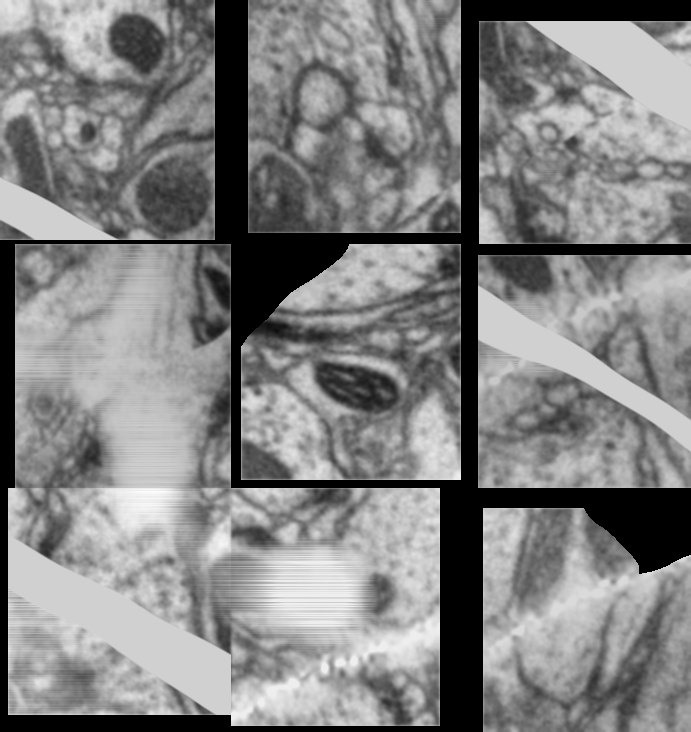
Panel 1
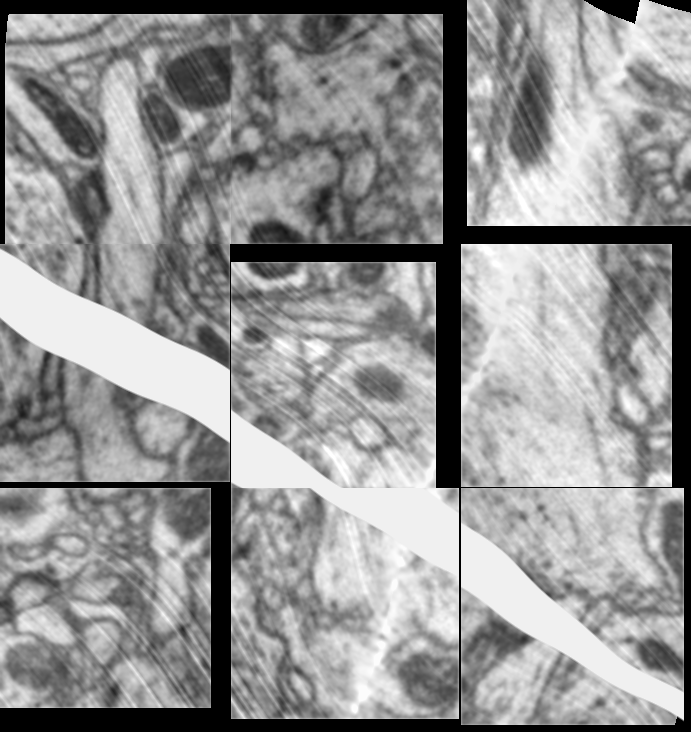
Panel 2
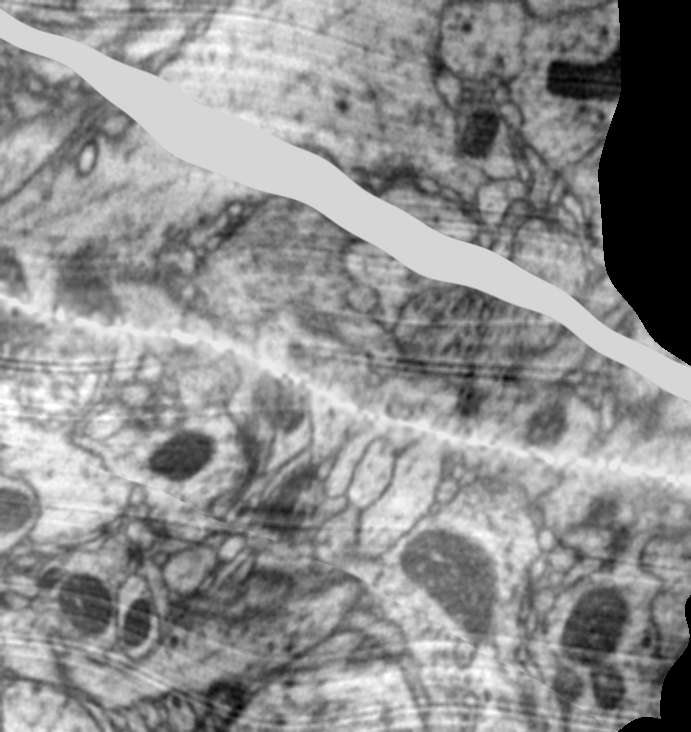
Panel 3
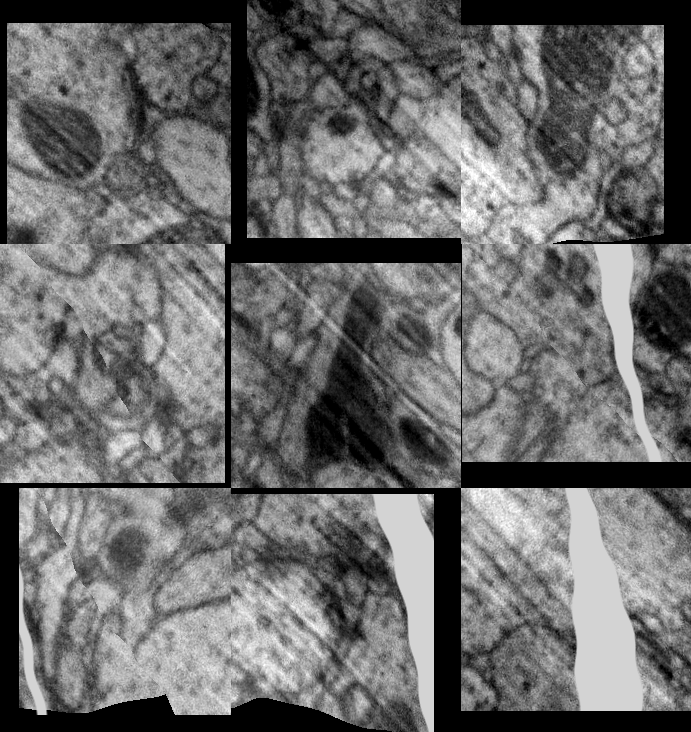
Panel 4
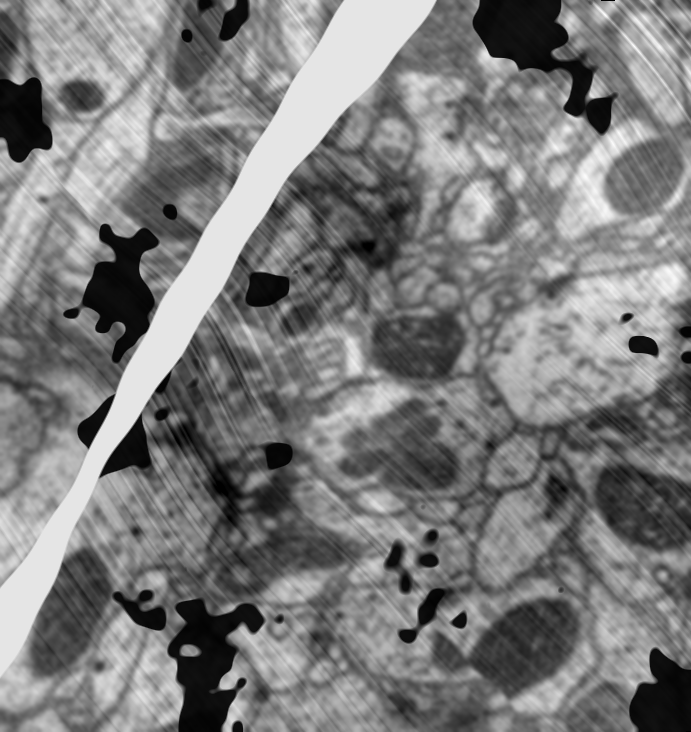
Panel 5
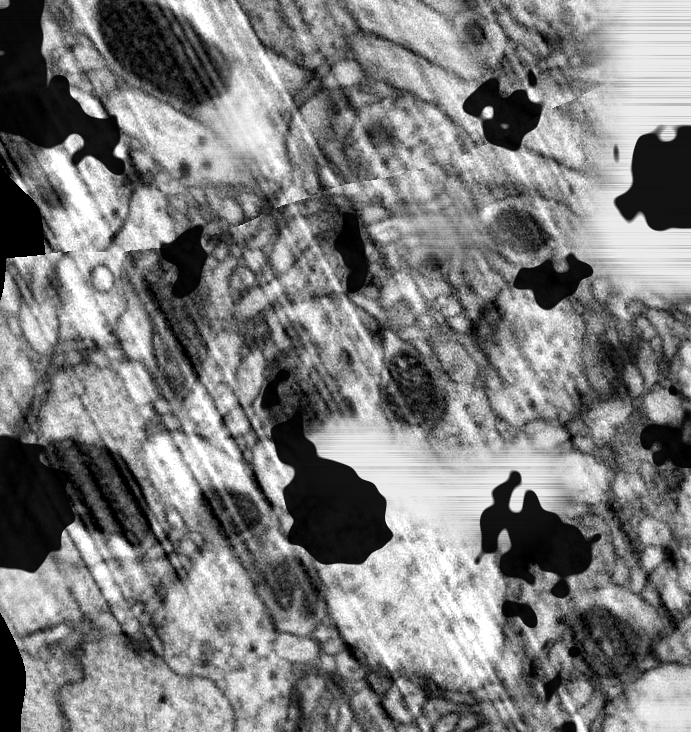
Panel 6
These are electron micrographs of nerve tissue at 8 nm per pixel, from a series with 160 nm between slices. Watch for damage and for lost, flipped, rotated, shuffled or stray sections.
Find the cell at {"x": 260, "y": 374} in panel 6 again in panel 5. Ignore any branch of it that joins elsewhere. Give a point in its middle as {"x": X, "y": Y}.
{"x": 375, "y": 501}

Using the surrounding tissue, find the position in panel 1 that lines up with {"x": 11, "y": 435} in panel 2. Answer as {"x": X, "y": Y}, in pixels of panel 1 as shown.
{"x": 578, "y": 392}

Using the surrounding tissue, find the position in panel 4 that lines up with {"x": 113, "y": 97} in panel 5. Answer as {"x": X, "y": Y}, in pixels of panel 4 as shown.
{"x": 451, "y": 371}

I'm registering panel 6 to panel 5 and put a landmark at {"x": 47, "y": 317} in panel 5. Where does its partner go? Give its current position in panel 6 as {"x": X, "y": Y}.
{"x": 428, "y": 93}

